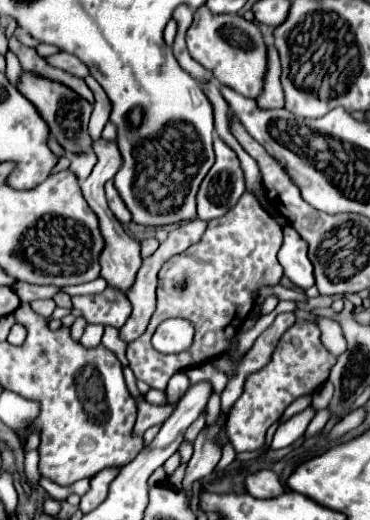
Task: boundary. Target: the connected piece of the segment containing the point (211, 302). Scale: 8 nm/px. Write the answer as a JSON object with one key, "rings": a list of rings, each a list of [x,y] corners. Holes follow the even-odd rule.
{"rings":[[[248,191],[224,217],[208,221],[204,237],[188,251],[166,261],[158,273],[158,307],[146,333],[128,343],[126,349],[136,379],[148,383],[152,389],[165,391],[174,373],[198,367],[200,359],[208,359],[208,347],[214,347],[214,335],[220,335],[222,323],[228,323],[230,307],[244,307],[244,291],[280,283],[282,265],[276,259],[280,247],[282,227]],[[168,317],[180,317],[194,325],[194,341],[182,353],[164,355],[150,343],[156,327]]]}

